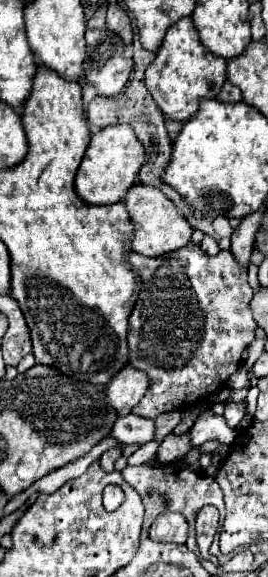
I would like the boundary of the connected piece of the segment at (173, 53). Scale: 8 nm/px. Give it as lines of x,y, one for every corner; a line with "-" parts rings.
181,18
167,30
167,36
157,52
155,62
145,70
145,84
153,94
159,110
175,122
187,122
197,114
201,98
217,98
221,86
227,80
227,62
213,56
199,42
199,34
191,18

